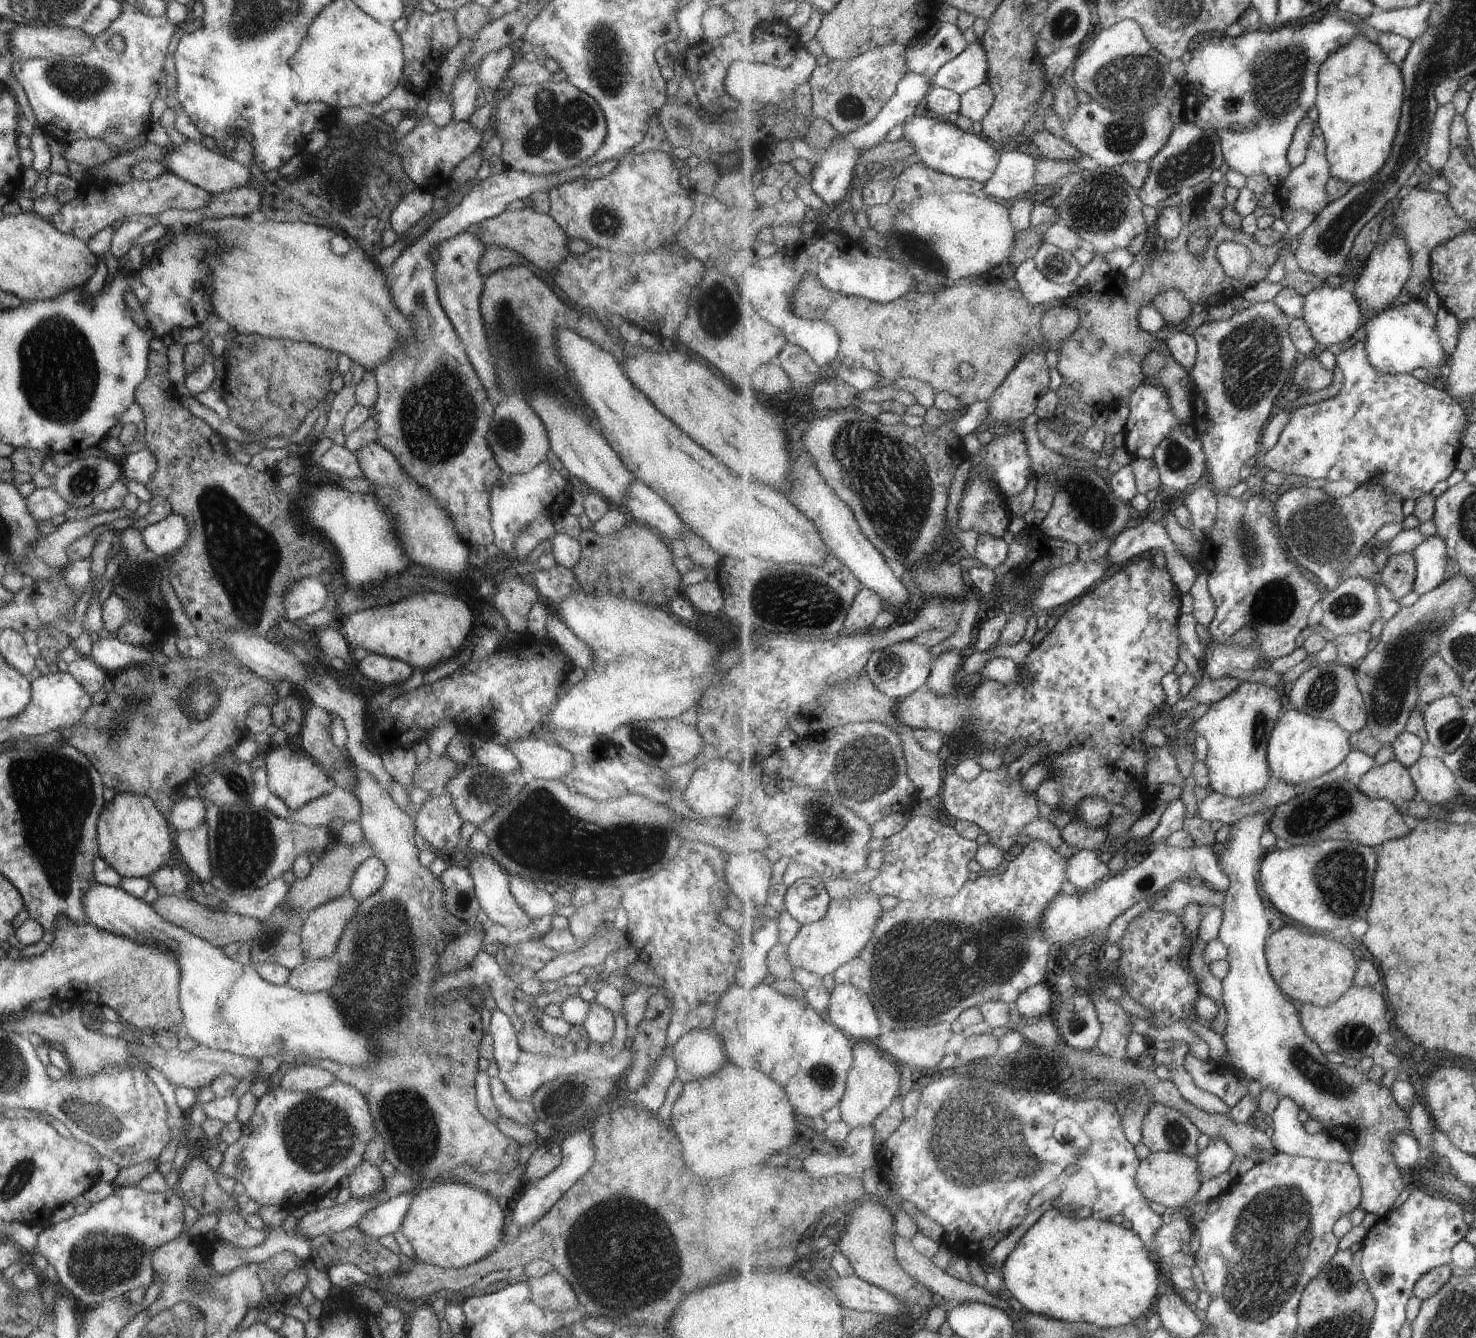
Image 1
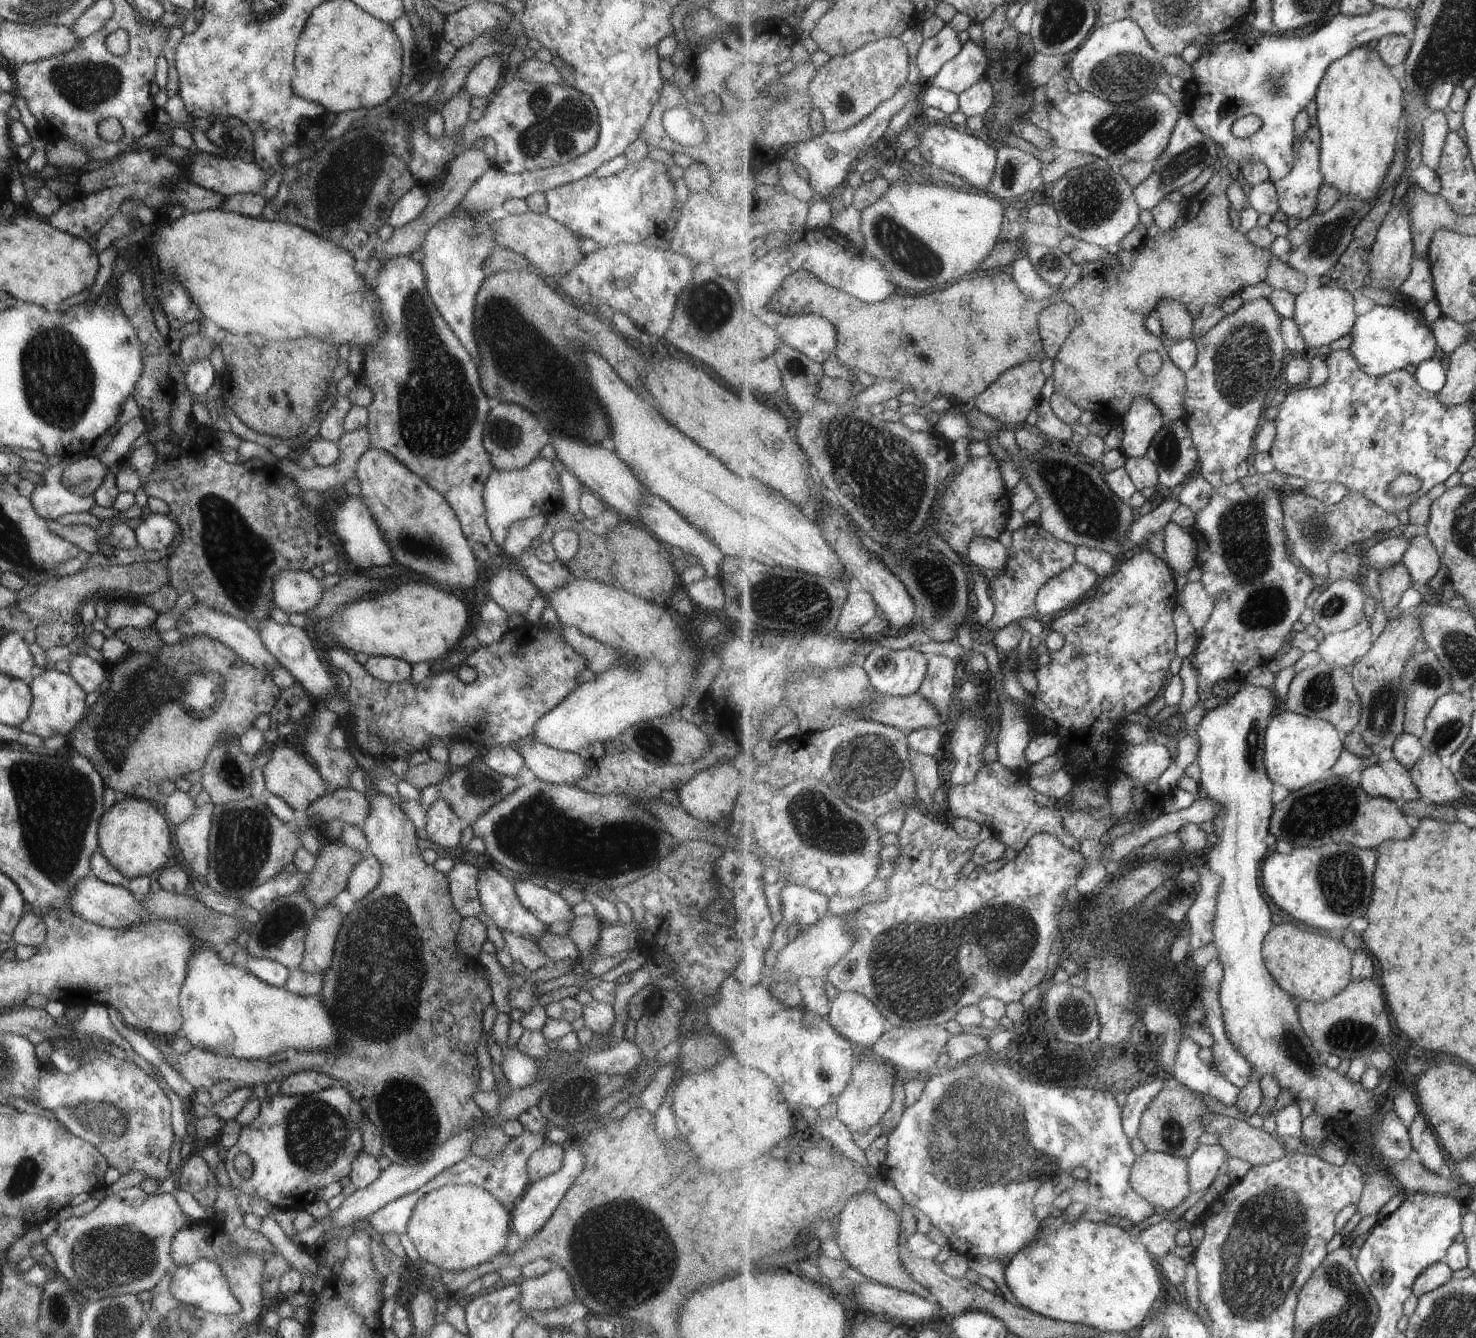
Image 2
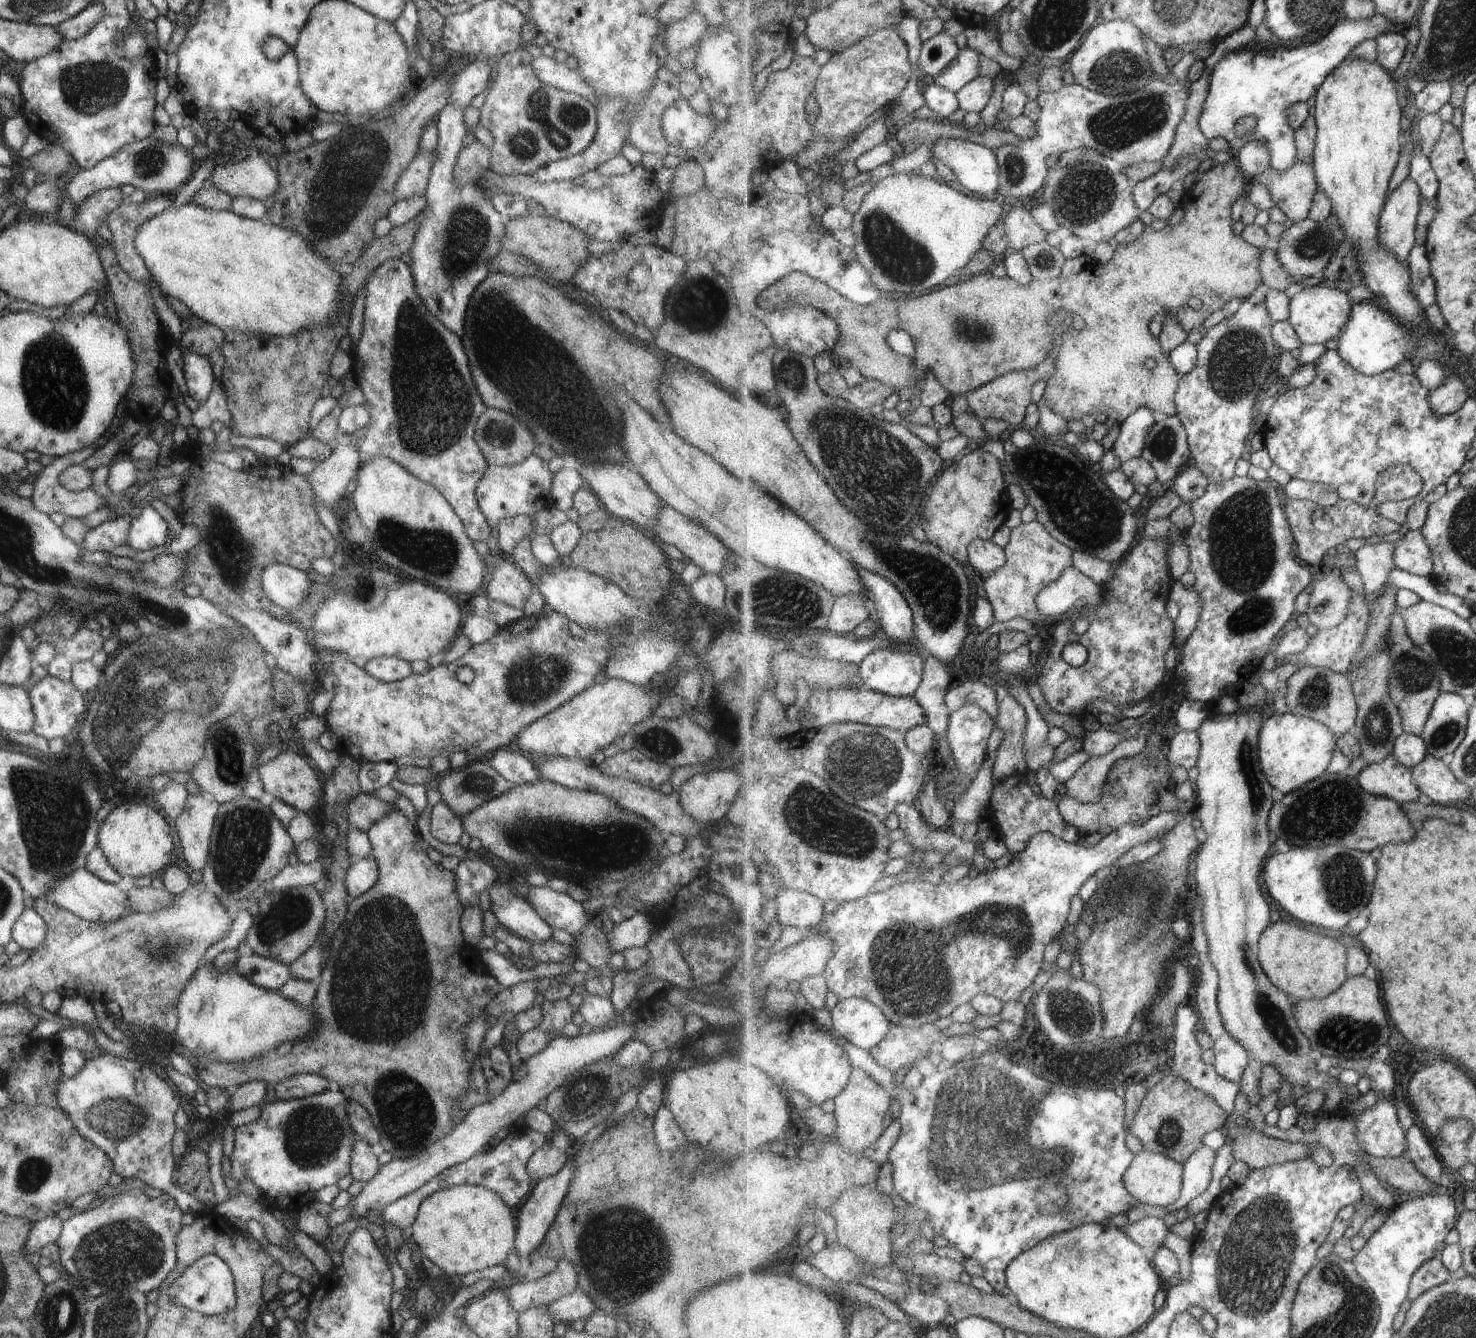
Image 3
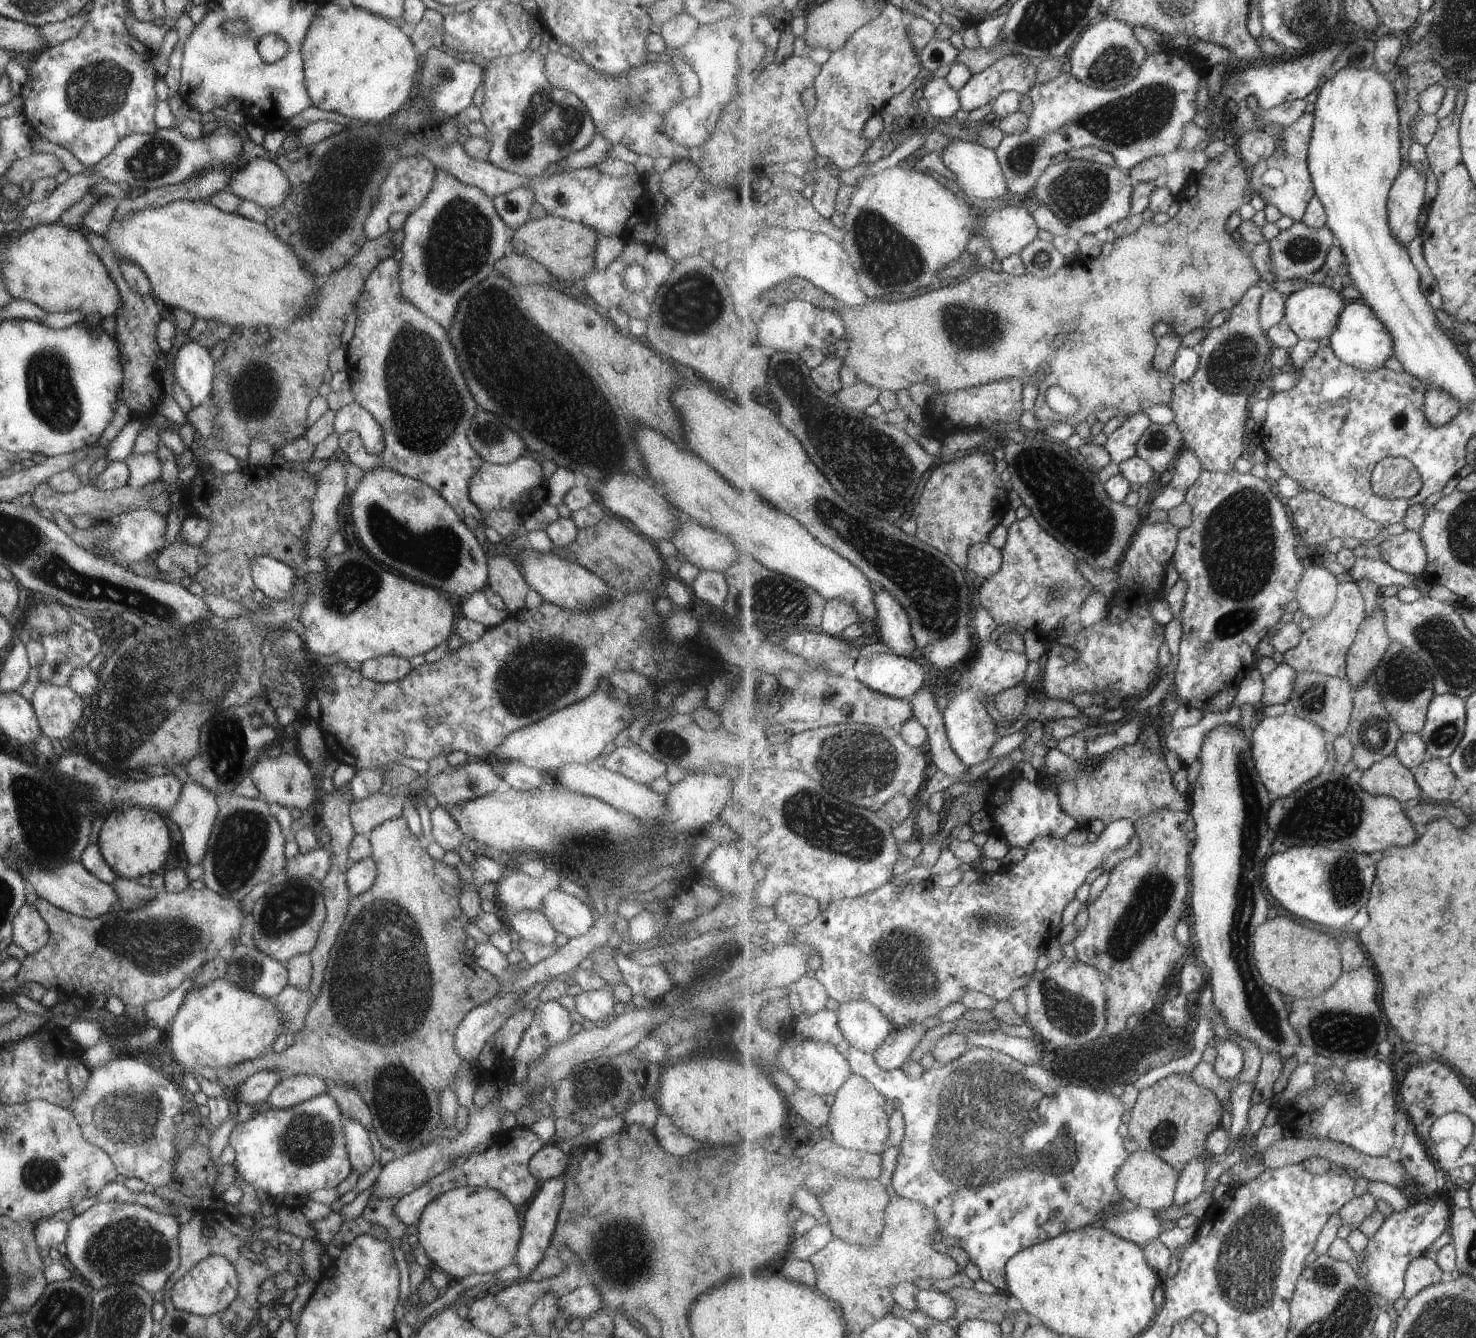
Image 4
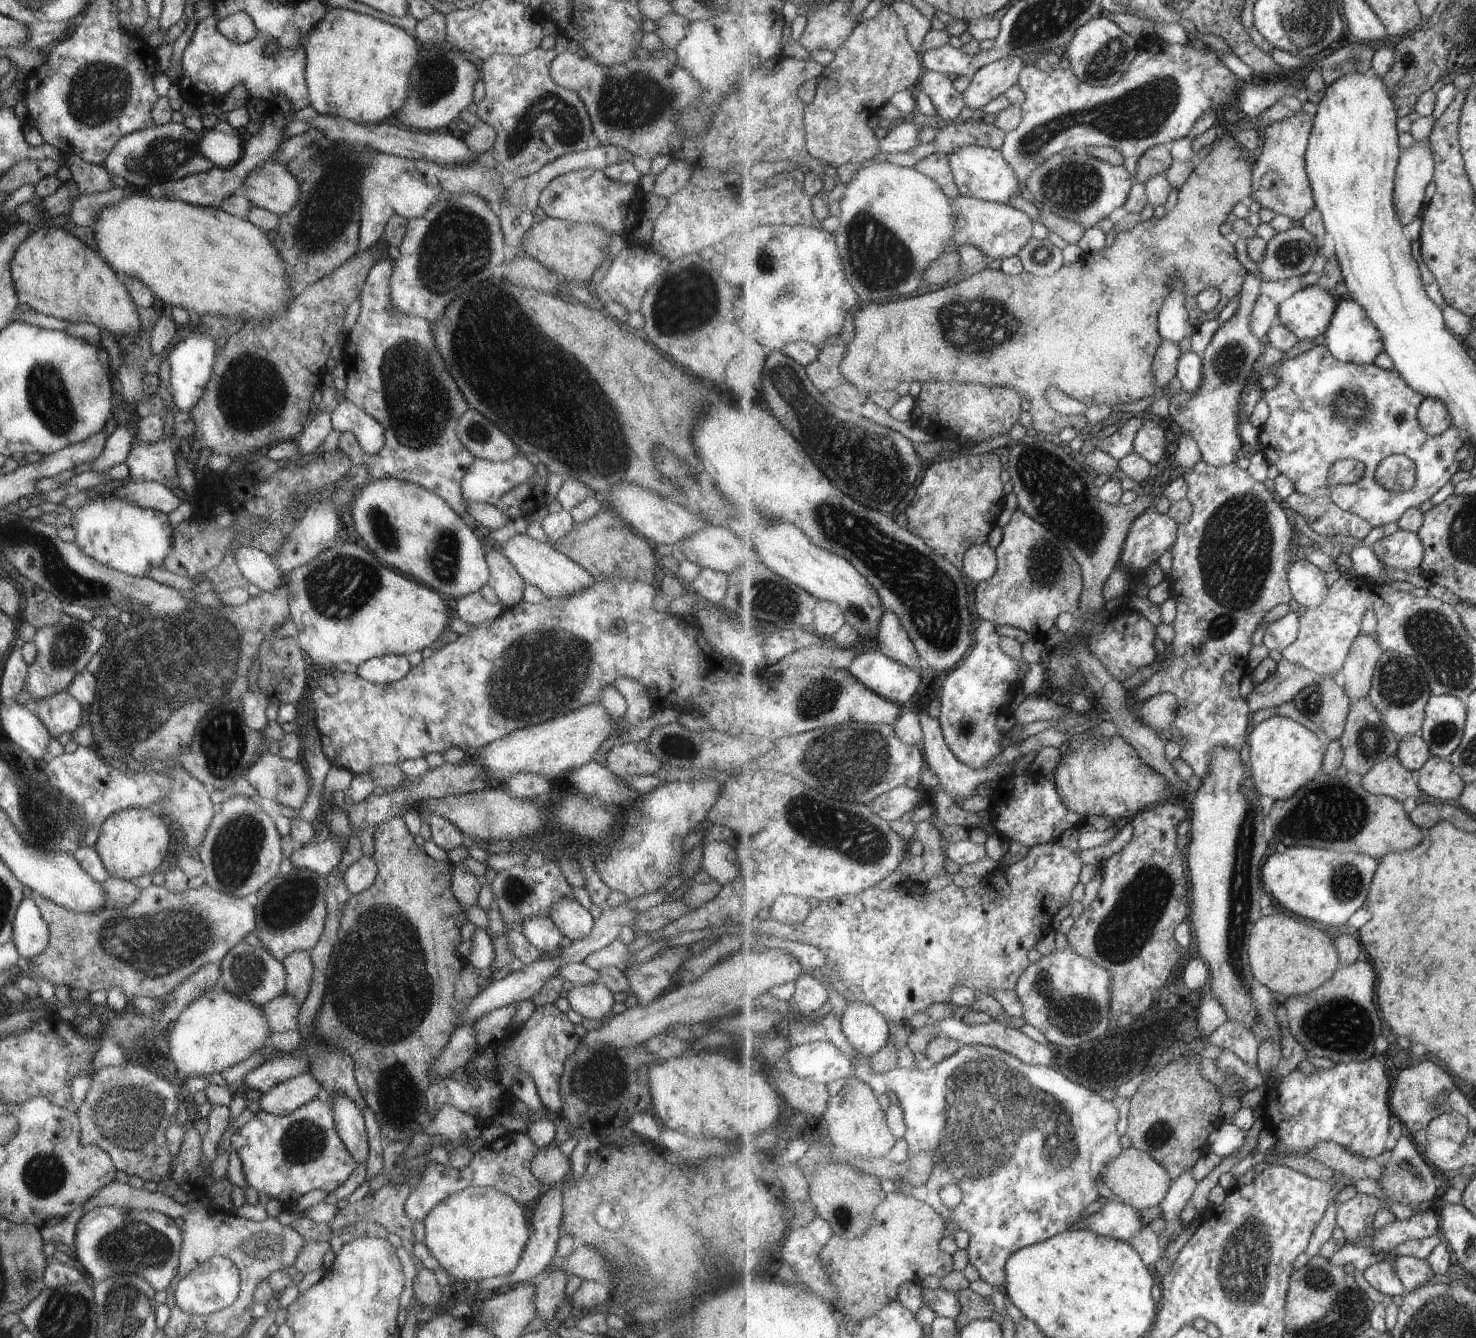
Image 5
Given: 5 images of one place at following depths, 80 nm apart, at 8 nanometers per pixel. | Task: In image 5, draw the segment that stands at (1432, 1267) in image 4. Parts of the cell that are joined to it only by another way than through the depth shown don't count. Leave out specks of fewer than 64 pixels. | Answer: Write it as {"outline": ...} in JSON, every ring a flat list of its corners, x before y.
{"outline":[[1394,1256,1396,1269,1406,1288,1406,1294,1415,1292,1418,1288,1427,1284,1435,1271,1425,1259,1412,1256]]}

